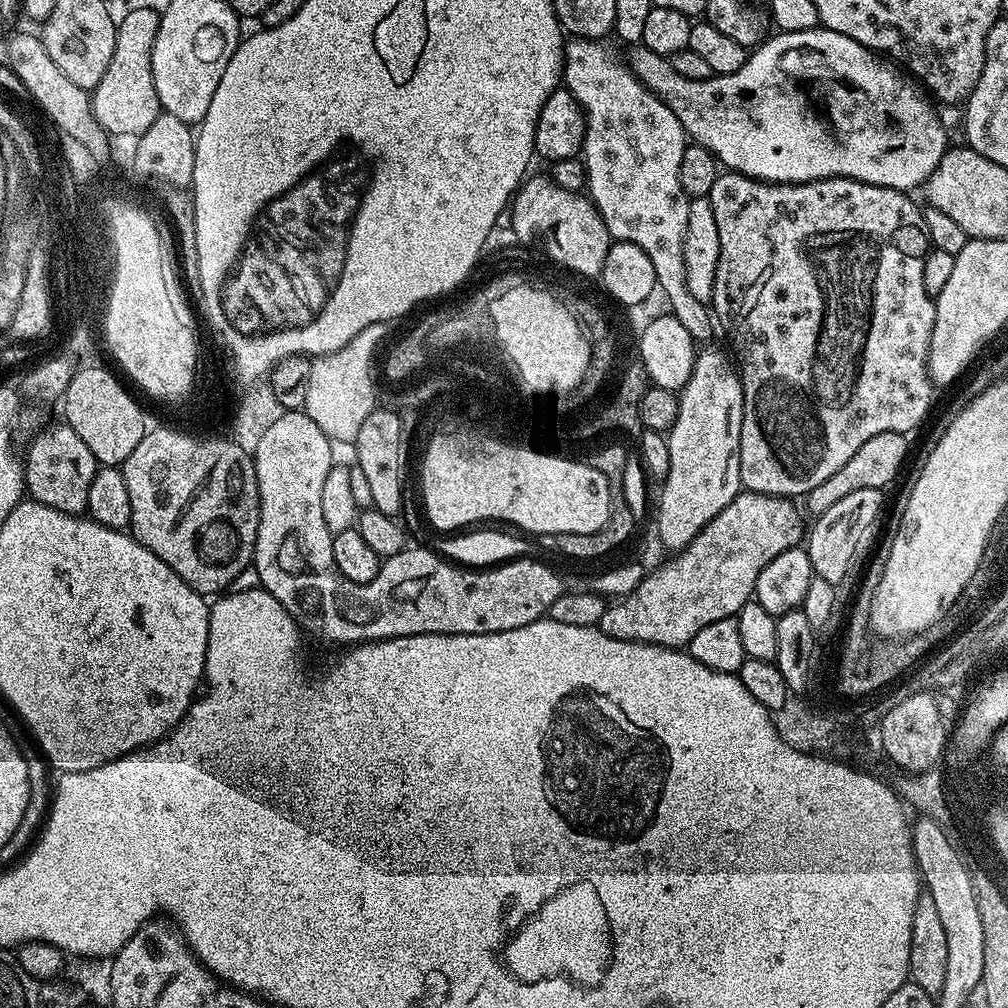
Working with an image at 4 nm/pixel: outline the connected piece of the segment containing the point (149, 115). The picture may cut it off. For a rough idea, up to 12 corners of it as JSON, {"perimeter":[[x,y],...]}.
{"perimeter":[[160,12],[119,17],[90,92],[109,137],[138,137],[162,109],[152,73]]}

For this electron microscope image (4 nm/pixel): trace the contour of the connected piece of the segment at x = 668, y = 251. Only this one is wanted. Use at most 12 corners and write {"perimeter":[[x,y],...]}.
{"perimeter":[[604,40],[564,46],[584,182],[613,241],[686,286],[686,133]]}

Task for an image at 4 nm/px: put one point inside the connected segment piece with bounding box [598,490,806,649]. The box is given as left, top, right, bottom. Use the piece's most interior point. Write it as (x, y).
(712, 577)

